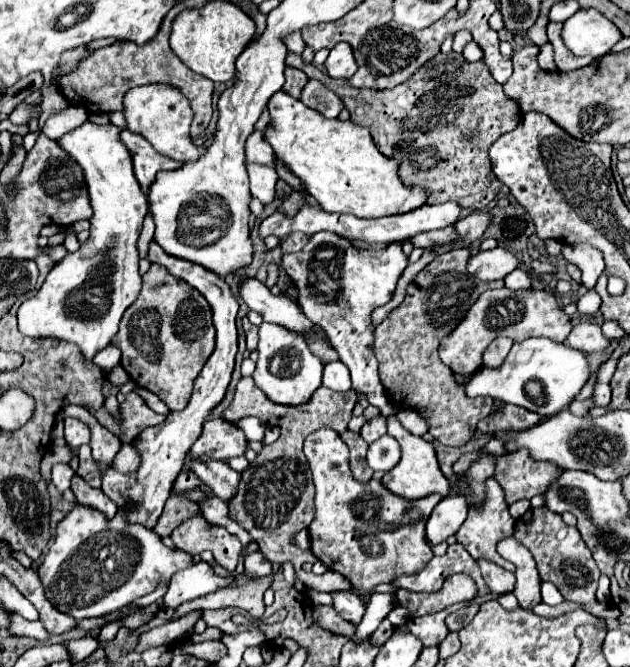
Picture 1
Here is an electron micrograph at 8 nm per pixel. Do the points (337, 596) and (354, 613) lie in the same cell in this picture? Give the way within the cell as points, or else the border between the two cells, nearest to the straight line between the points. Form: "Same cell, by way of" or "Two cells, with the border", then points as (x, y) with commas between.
Same cell, by way of (348, 606)

